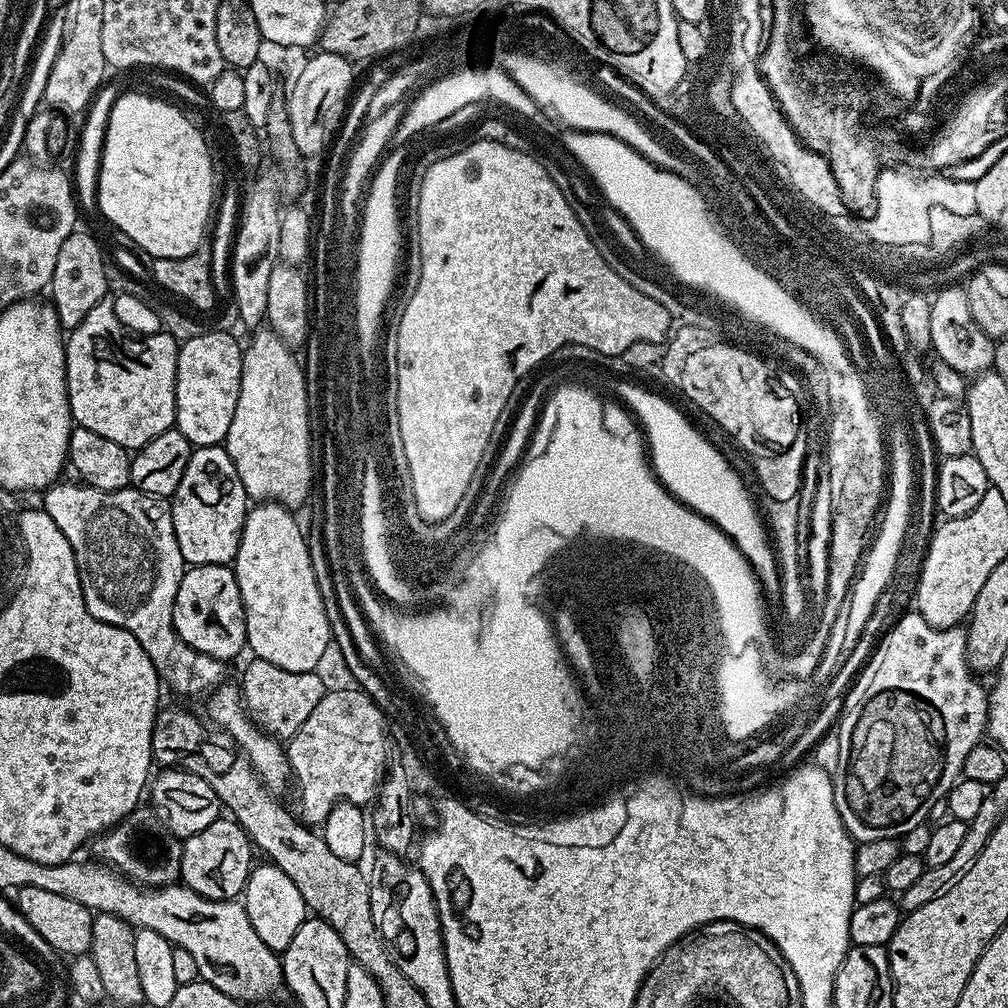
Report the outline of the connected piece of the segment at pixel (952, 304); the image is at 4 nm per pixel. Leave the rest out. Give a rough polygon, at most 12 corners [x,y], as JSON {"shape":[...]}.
{"shape":[[965,289],[931,297],[930,342],[965,378],[996,362],[996,344],[971,317]]}

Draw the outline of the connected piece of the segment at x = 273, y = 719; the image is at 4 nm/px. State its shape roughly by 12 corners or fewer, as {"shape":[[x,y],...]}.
{"shape":[[249,659],[238,680],[257,728],[281,742],[314,714],[314,672]]}

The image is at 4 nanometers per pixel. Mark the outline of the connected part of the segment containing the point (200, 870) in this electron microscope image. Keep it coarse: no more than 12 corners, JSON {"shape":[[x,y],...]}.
{"shape":[[232,818],[210,822],[180,850],[184,887],[235,900],[254,846]]}

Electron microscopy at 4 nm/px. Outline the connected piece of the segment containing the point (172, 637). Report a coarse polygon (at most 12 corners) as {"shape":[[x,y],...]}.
{"shape":[[57,482],[42,508],[74,550],[88,612],[184,696],[225,661],[178,646],[186,565],[172,505]]}

